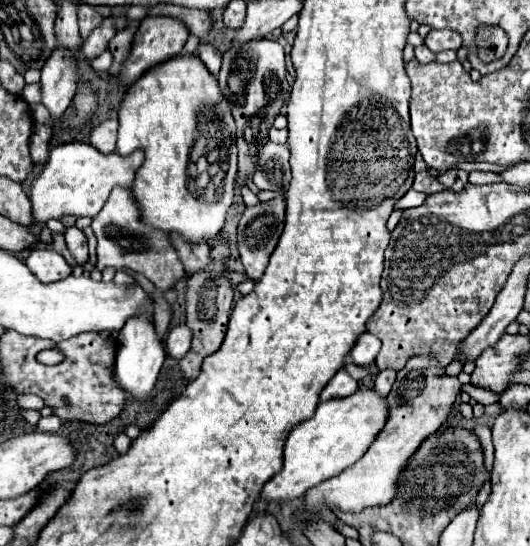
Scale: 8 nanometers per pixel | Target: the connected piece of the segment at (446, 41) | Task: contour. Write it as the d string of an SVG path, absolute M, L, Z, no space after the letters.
M431 29L429 35L425 37L425 45L433 53L439 53L443 49L457 51L461 47L461 35L459 33L453 33L451 29Z

